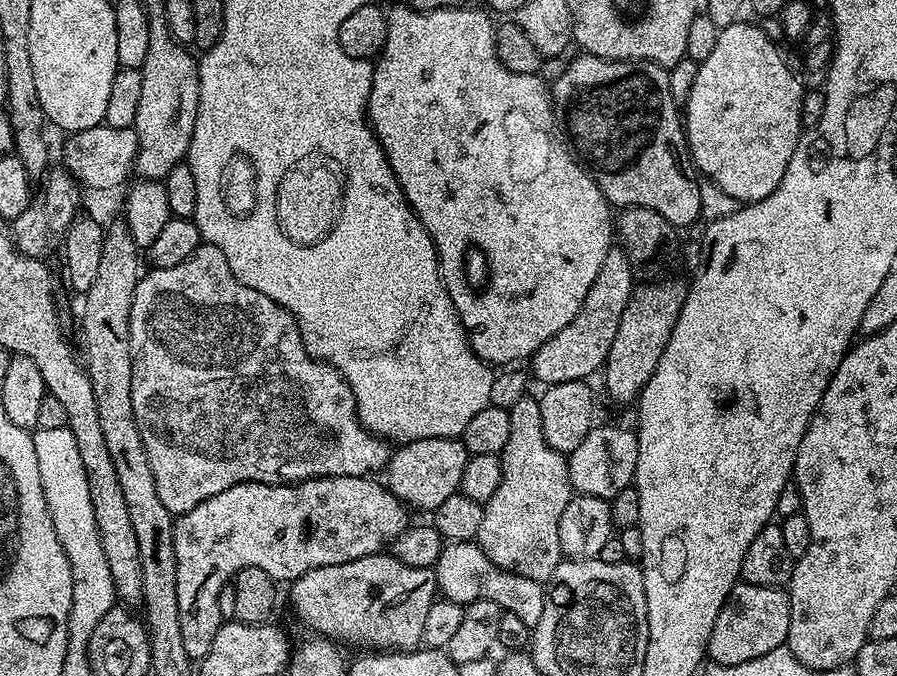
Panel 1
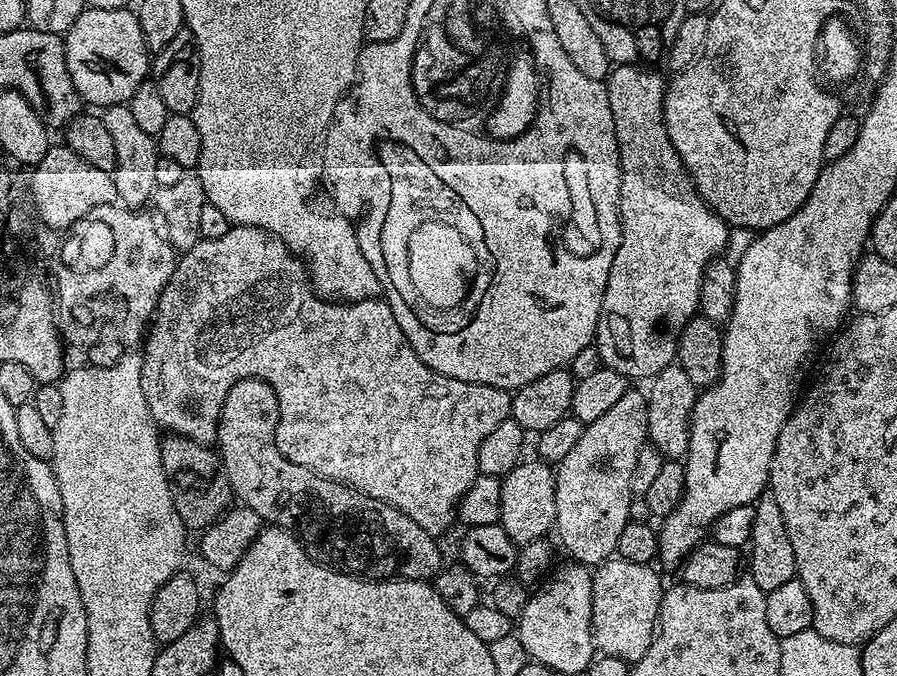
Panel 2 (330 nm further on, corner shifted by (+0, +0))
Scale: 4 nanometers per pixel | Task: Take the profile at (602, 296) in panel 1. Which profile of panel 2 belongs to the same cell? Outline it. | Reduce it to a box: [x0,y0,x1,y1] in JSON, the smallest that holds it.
[594,64,730,378]

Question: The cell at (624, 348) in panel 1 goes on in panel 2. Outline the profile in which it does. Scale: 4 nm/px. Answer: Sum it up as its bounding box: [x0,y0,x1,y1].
[555,390,648,566]

